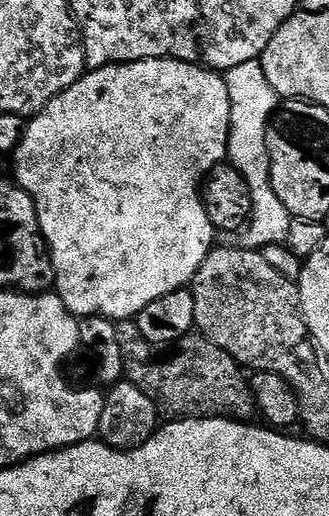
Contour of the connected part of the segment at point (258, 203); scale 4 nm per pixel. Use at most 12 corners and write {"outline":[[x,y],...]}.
{"outline":[[257,59],[225,72],[228,162],[248,181],[245,246],[285,244],[266,130],[280,106]]}

